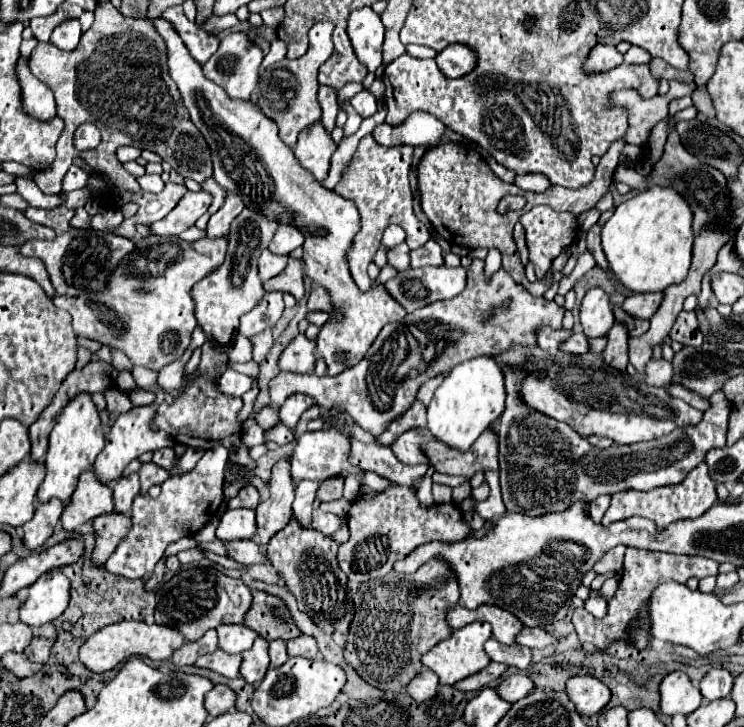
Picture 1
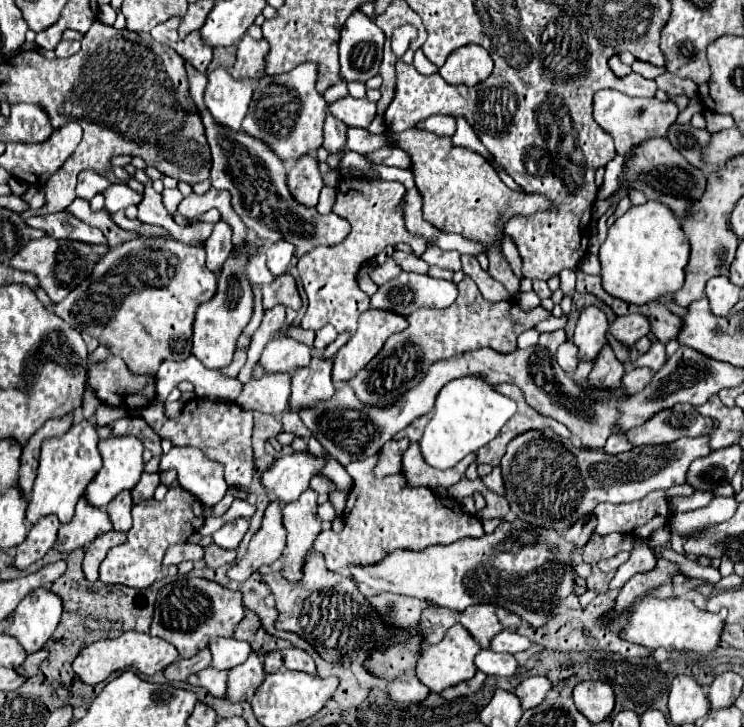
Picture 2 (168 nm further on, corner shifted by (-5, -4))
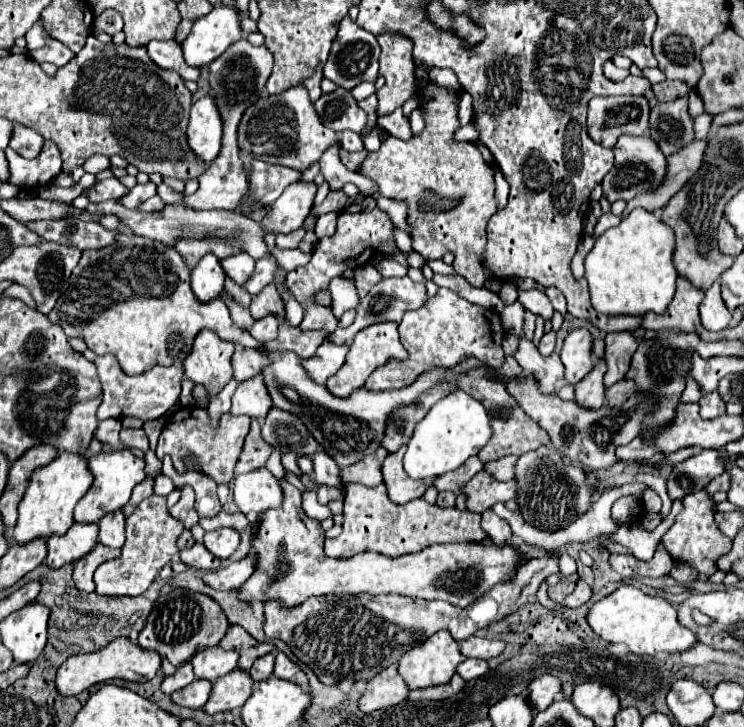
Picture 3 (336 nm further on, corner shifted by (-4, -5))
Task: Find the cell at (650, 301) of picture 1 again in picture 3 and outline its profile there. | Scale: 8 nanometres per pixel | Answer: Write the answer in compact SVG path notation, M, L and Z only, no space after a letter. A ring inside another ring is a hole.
M624 330L624 332L610 332L604 338L606 342L606 364L608 364L608 372L604 374L604 382L606 386L612 386L614 382L622 380L630 368L630 358L638 348L638 342L634 338L632 332Z

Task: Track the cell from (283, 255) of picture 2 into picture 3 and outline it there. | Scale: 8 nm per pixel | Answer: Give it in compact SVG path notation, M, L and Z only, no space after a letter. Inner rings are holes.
M270 252L270 254L266 254L264 258L256 260L256 272L254 272L254 276L244 284L244 288L246 288L252 296L258 294L266 284L270 284L270 282L274 280L276 270L278 270L278 260L276 260L276 256Z

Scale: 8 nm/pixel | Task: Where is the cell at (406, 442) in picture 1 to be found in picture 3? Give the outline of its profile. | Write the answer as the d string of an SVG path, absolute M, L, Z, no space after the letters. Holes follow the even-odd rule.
M380 448L376 454L370 454L368 458L360 460L358 464L352 464L348 468L342 468L342 482L360 482L364 486L378 486L382 482L382 462L388 456L388 450Z

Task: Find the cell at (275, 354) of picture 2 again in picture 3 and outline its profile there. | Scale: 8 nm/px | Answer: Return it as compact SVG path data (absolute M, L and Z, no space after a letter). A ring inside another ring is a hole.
M240 346L236 348L234 352L234 358L232 358L232 366L234 366L234 378L244 382L248 378L254 378L262 372L264 366L268 366L272 360L266 356L266 354L260 354L260 350L248 350L248 348L242 348Z

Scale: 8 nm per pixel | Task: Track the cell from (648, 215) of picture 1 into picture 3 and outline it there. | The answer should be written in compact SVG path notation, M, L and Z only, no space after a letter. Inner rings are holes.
M644 208L632 210L618 226L606 230L586 256L586 280L592 306L602 314L646 314L664 312L676 292L678 272L672 256L676 248L674 232L668 224Z

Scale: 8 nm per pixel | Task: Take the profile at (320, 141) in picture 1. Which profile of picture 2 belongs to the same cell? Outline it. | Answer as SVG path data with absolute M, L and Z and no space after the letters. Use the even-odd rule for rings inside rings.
M311 155L297 159L295 167L287 175L287 185L293 193L293 199L297 199L305 207L315 207L323 187L323 179L317 169L317 159Z

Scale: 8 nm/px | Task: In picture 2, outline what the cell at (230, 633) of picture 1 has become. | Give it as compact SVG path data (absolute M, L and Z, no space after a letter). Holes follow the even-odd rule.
M217 637L217 639L213 639L213 645L209 641L207 647L213 657L211 667L219 669L219 671L227 671L231 667L241 665L251 653L251 647L245 641L237 641L233 637Z

